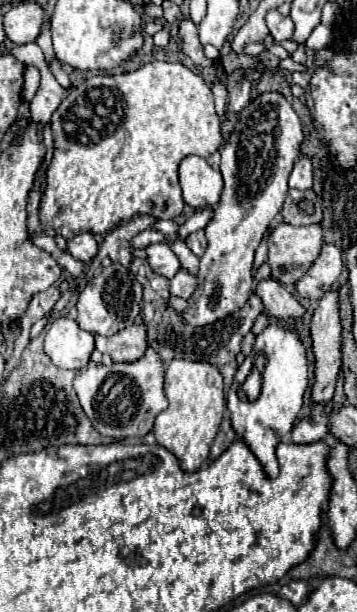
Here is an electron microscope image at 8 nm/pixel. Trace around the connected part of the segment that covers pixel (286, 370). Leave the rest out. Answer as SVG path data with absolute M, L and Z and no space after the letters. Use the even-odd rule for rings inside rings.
M278 322L268 324L264 332L256 336L252 352L238 366L238 372L234 374L234 382L228 390L226 400L228 400L228 410L232 414L234 432L248 444L248 448L260 460L260 464L264 466L270 478L278 476L278 462L274 450L278 442L292 430L294 420L302 408L302 398L306 388L308 388L308 358L296 328L280 326ZM258 362L262 362L262 372L260 372L262 390L260 396L254 402L250 402L242 390L242 384L250 374L250 370L260 366Z

